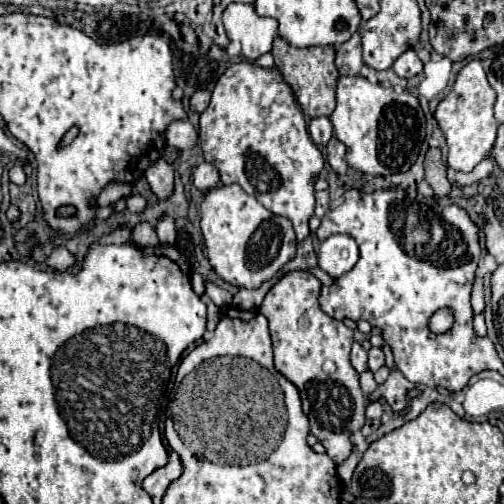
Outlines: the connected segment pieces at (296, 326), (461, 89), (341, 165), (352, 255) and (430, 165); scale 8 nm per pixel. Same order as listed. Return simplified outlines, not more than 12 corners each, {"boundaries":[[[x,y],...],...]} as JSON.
{"boundaries":[[[288,271],[266,293],[276,369],[298,387],[334,465],[366,399],[354,333]],[[480,61],[456,75],[434,113],[448,167],[472,171],[492,151],[496,93]],[[332,137],[326,151],[332,171],[348,169],[344,143]],[[350,235],[328,237],[318,251],[318,265],[332,279],[358,261]],[[428,149],[426,181],[436,197],[446,197],[452,185],[440,149]]]}

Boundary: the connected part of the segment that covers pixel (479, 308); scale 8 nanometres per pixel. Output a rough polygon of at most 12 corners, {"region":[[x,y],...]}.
{"region":[[482,277],[474,279],[472,307],[484,311]]}

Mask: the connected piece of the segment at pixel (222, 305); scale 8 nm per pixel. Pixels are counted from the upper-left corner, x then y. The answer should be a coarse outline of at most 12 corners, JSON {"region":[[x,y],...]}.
{"region":[[210,281],[205,294],[220,310],[231,306],[233,295]]}

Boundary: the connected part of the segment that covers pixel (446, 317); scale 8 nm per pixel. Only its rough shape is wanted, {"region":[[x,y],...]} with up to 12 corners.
{"region":[[452,311],[432,315],[430,327],[436,333],[452,327]]}

